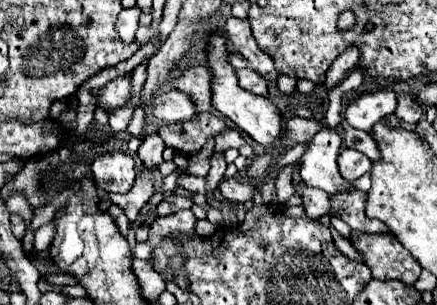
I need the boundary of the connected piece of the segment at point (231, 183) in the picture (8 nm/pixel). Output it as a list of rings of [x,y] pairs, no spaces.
[[[234,178],[222,180],[222,182],[218,184],[218,188],[220,188],[220,192],[222,192],[222,196],[224,196],[226,200],[240,202],[240,204],[252,200],[252,198],[254,198],[254,192],[256,192],[256,184],[252,184],[252,182],[242,182],[242,180],[234,180]]]

